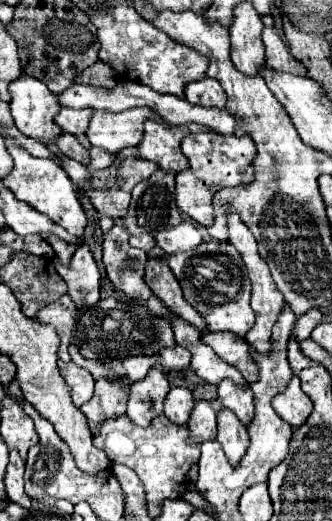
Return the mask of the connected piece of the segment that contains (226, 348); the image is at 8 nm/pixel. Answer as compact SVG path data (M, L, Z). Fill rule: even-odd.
M222 331L222 333L206 333L202 337L202 341L208 343L220 359L234 365L248 383L258 381L258 365L254 363L252 355L250 355L252 347L244 339L228 333L228 331Z

